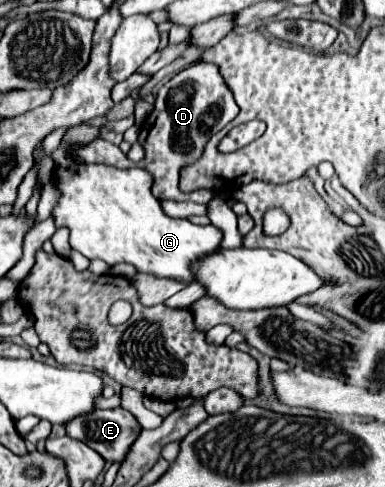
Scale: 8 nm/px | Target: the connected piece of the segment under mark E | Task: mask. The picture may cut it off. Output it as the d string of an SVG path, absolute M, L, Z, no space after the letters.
M115 408L115 410L93 410L87 416L79 416L67 424L67 434L75 440L85 442L89 448L97 450L107 462L123 462L125 454L129 454L133 442L137 440L137 434L141 432L141 424L137 418L125 410L125 408Z

